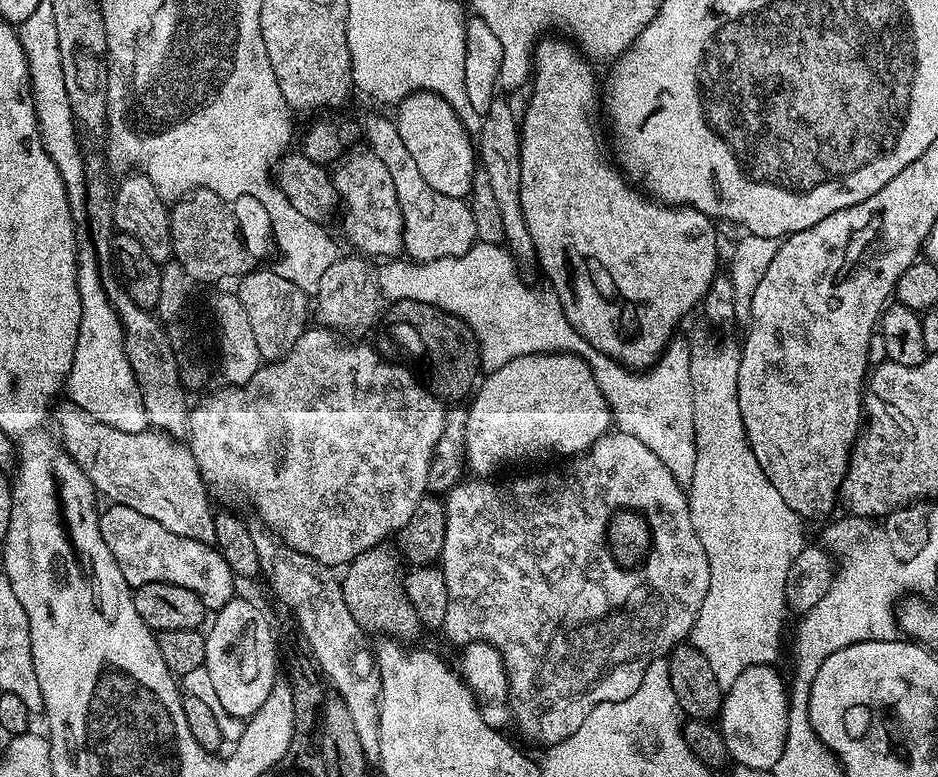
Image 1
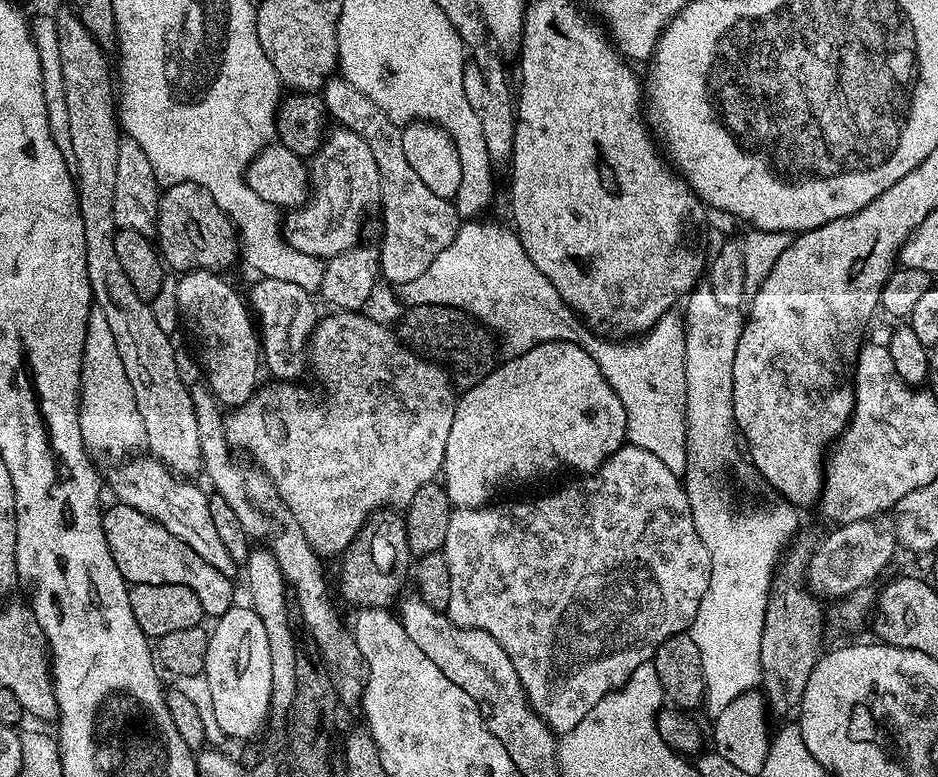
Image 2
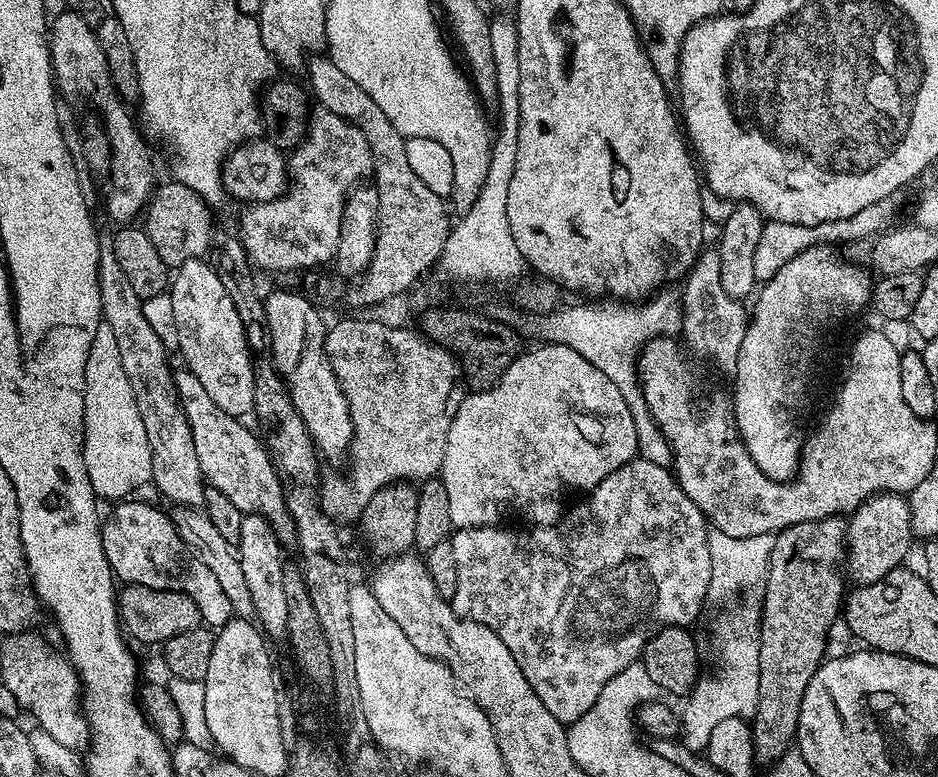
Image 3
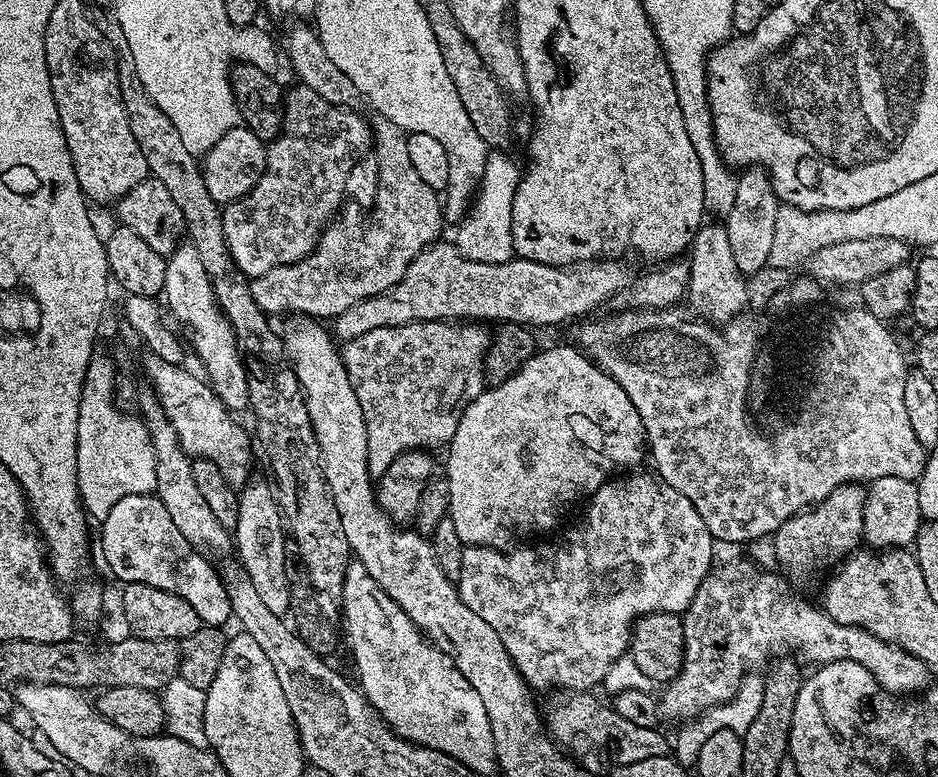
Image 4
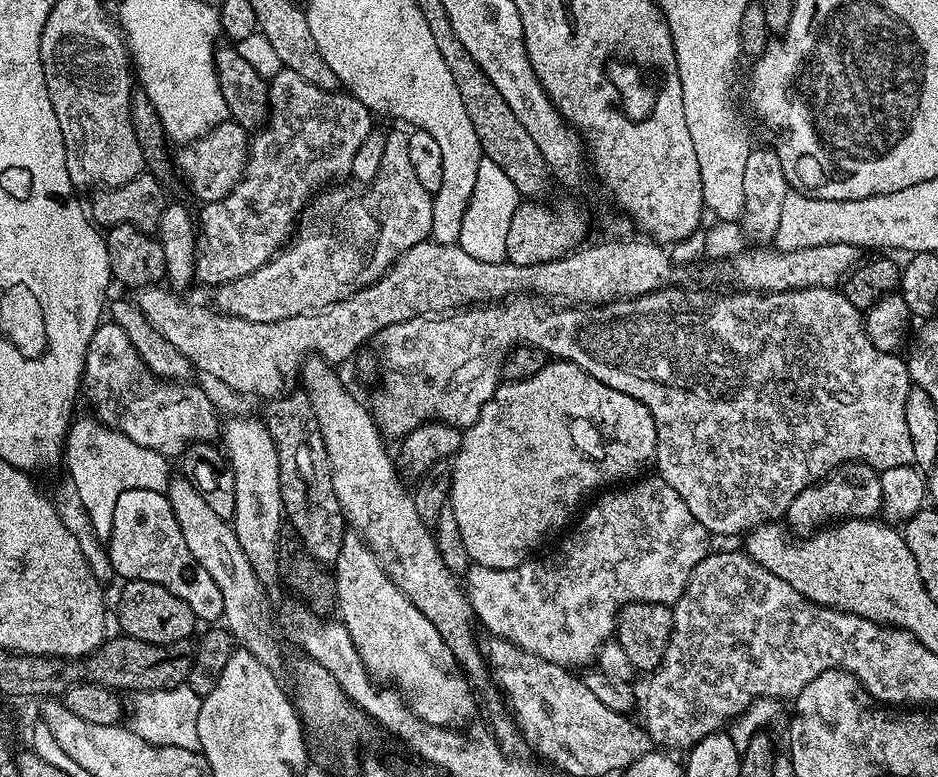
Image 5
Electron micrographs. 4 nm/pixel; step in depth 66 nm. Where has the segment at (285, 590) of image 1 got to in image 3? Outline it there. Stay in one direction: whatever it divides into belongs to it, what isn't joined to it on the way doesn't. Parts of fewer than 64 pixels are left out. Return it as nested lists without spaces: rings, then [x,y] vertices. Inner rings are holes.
[[[177,371],[174,379],[176,395],[180,397],[180,404],[192,428],[194,454],[198,454],[205,481],[213,488],[220,488],[222,494],[226,494],[226,498],[230,498],[230,502],[234,502],[240,512],[266,518],[281,545],[295,545],[297,537],[294,518],[287,509],[285,485],[269,449],[263,443],[260,445],[259,438],[244,422],[235,416],[228,416],[226,410],[221,410],[192,372]]]

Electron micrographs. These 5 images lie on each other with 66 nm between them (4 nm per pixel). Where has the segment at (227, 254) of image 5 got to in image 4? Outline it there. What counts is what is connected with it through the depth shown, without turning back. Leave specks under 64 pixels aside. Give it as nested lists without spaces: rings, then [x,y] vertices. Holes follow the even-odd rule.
[[[296,86],[296,89],[294,89],[293,92],[289,94],[289,96],[287,93],[287,95],[285,95],[282,100],[282,127],[280,130],[280,134],[279,134],[279,136],[276,137],[275,140],[271,141],[271,143],[269,143],[267,145],[266,155],[264,157],[264,172],[262,173],[262,175],[260,175],[260,181],[258,181],[257,184],[252,187],[252,191],[247,192],[247,194],[244,195],[242,198],[238,198],[237,200],[232,201],[231,204],[227,205],[227,207],[225,207],[223,209],[222,219],[224,221],[224,233],[226,234],[226,246],[230,250],[230,254],[234,258],[234,262],[238,266],[238,270],[240,272],[244,273],[244,275],[249,278],[255,278],[257,276],[261,276],[262,274],[266,274],[270,270],[274,270],[275,268],[278,268],[278,267],[282,266],[283,264],[293,264],[294,262],[298,262],[299,260],[305,260],[308,257],[308,255],[312,253],[312,249],[318,240],[318,231],[316,232],[316,212],[320,216],[328,216],[331,214],[332,211],[335,210],[335,208],[336,208],[336,192],[337,192],[337,196],[338,196],[338,189],[341,187],[342,181],[346,178],[346,174],[350,174],[350,166],[352,165],[353,160],[359,159],[360,156],[364,155],[365,152],[369,151],[369,148],[370,148],[370,124],[369,124],[369,121],[367,119],[363,120],[363,118],[360,117],[358,113],[351,112],[350,109],[343,108],[342,105],[335,104],[335,102],[332,100],[335,100],[335,99],[329,98],[323,92],[315,92],[314,90],[310,90],[309,88],[305,88],[303,86]],[[316,164],[321,164],[321,166],[324,167],[326,171],[333,172],[333,174],[336,176],[316,177]]]

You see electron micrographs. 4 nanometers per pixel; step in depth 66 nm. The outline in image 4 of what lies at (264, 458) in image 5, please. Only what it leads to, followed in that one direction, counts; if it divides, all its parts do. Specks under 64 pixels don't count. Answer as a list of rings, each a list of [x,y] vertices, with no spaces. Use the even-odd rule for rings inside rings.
[[[249,482],[243,485],[239,493],[240,505],[238,506],[238,526],[234,529],[234,556],[240,565],[250,574],[250,582],[254,582],[256,593],[262,597],[262,602],[269,610],[284,614],[290,606],[290,590],[286,582],[286,554],[290,551],[289,545],[284,545],[286,540],[285,520],[281,516],[280,507],[273,489],[264,484]]]

